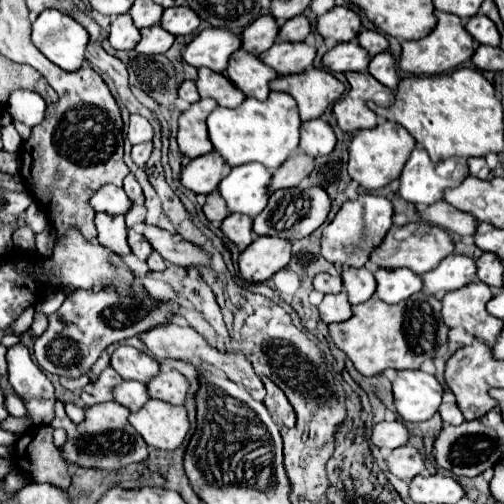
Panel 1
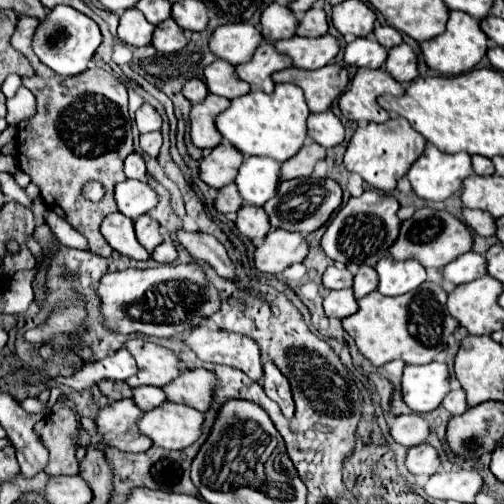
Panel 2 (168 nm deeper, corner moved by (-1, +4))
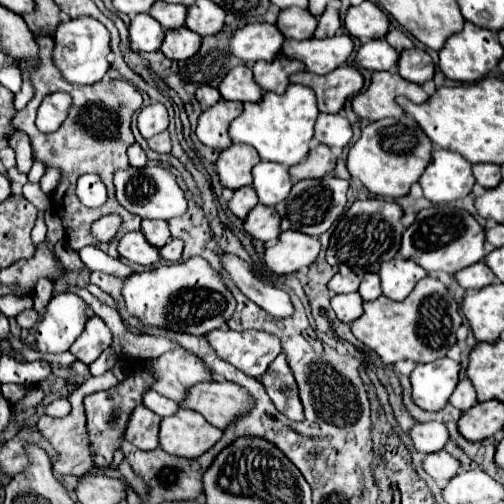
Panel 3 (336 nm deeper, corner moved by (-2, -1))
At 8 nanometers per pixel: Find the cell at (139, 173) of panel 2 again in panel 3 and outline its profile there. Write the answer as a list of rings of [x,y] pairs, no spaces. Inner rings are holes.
[[[133,143],[133,147],[127,149],[127,155],[129,155],[129,165],[133,165],[133,167],[145,167],[147,165],[145,151],[141,149],[139,143]]]

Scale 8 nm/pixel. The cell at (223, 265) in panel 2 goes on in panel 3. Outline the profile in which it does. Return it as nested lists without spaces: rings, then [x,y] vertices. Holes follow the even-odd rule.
[[[223,255],[223,267],[229,271],[231,279],[237,287],[259,307],[263,307],[273,317],[291,317],[295,307],[287,295],[287,291],[261,281],[249,263],[239,259],[237,255]]]

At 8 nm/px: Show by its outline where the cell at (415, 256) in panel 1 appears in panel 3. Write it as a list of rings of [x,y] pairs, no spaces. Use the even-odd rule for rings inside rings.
[[[435,205],[417,213],[417,219],[403,233],[399,251],[405,259],[415,261],[427,273],[457,273],[485,257],[485,229],[465,209],[453,205]]]

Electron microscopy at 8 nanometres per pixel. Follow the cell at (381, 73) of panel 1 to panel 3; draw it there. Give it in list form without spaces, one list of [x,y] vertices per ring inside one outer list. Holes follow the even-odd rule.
[[[407,49],[401,53],[399,59],[399,75],[413,83],[425,83],[427,79],[433,79],[435,65],[431,57],[423,49]]]

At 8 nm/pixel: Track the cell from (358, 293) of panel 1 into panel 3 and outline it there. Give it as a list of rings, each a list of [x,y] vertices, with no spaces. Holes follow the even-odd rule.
[[[367,273],[361,281],[361,287],[359,287],[359,293],[365,301],[373,301],[377,299],[383,291],[381,291],[381,283],[379,283],[379,275],[377,273]]]

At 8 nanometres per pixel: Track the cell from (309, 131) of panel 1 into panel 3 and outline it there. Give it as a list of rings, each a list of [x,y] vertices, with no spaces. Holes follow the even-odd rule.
[[[319,113],[315,123],[315,139],[329,147],[345,147],[353,137],[351,123],[345,115]]]

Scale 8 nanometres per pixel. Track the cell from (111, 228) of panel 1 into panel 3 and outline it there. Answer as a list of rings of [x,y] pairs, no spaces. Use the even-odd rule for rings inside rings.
[[[135,231],[135,233],[127,233],[123,235],[121,243],[119,243],[119,255],[131,263],[137,263],[137,265],[153,265],[161,259],[159,255],[159,249],[153,247],[151,243],[147,243],[147,239],[143,237],[141,231]]]

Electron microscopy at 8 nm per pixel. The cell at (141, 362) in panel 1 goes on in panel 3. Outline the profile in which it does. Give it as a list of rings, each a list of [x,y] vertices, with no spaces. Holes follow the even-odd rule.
[[[183,347],[157,357],[153,367],[157,369],[157,381],[153,383],[153,389],[177,403],[183,403],[193,385],[213,379],[211,369],[197,355],[185,351]]]

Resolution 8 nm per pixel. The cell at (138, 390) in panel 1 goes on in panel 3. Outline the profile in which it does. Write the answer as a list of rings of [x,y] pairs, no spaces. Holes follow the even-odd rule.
[[[157,391],[145,393],[143,405],[149,407],[151,411],[155,411],[155,413],[161,415],[161,417],[169,417],[169,415],[175,415],[175,413],[179,411],[179,403],[167,399],[167,397],[163,397],[163,395],[159,395]]]

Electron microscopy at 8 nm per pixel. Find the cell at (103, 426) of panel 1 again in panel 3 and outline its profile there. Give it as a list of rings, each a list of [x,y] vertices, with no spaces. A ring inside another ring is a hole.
[[[141,405],[133,411],[133,415],[129,419],[125,439],[143,451],[151,451],[151,449],[159,447],[159,437],[157,437],[159,423],[161,423],[161,417],[157,413],[153,413],[151,409],[147,409],[145,405]]]

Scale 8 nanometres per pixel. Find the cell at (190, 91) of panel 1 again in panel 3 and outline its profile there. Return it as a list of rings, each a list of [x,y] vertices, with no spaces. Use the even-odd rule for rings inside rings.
[[[201,85],[195,95],[197,95],[197,101],[199,101],[199,105],[201,105],[203,109],[215,105],[215,103],[221,99],[221,93],[219,93],[215,87],[209,87],[209,85]]]

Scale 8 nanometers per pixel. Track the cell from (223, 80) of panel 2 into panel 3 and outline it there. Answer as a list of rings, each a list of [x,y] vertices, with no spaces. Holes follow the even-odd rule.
[[[239,65],[221,81],[219,85],[221,97],[227,101],[259,101],[263,97],[263,89],[255,83],[253,73],[247,65]]]

